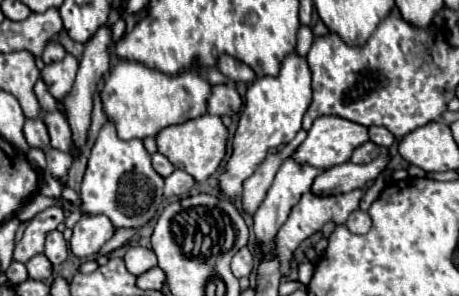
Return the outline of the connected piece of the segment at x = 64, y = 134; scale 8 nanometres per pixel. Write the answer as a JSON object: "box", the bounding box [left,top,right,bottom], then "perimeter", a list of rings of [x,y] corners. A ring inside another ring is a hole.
{"box":[44,113,72,151],"perimeter":[[[46,113],[44,121],[48,125],[48,133],[50,133],[50,145],[58,151],[70,151],[72,147],[72,131],[68,121],[58,113]]]}

